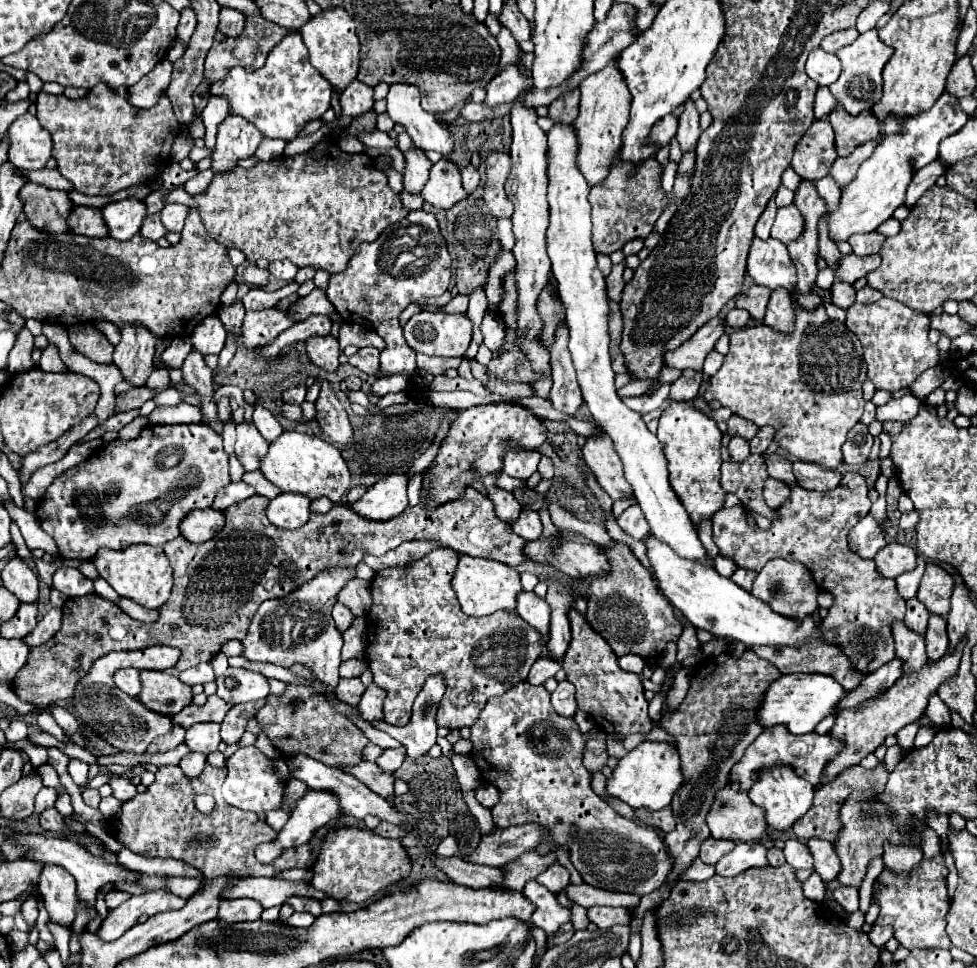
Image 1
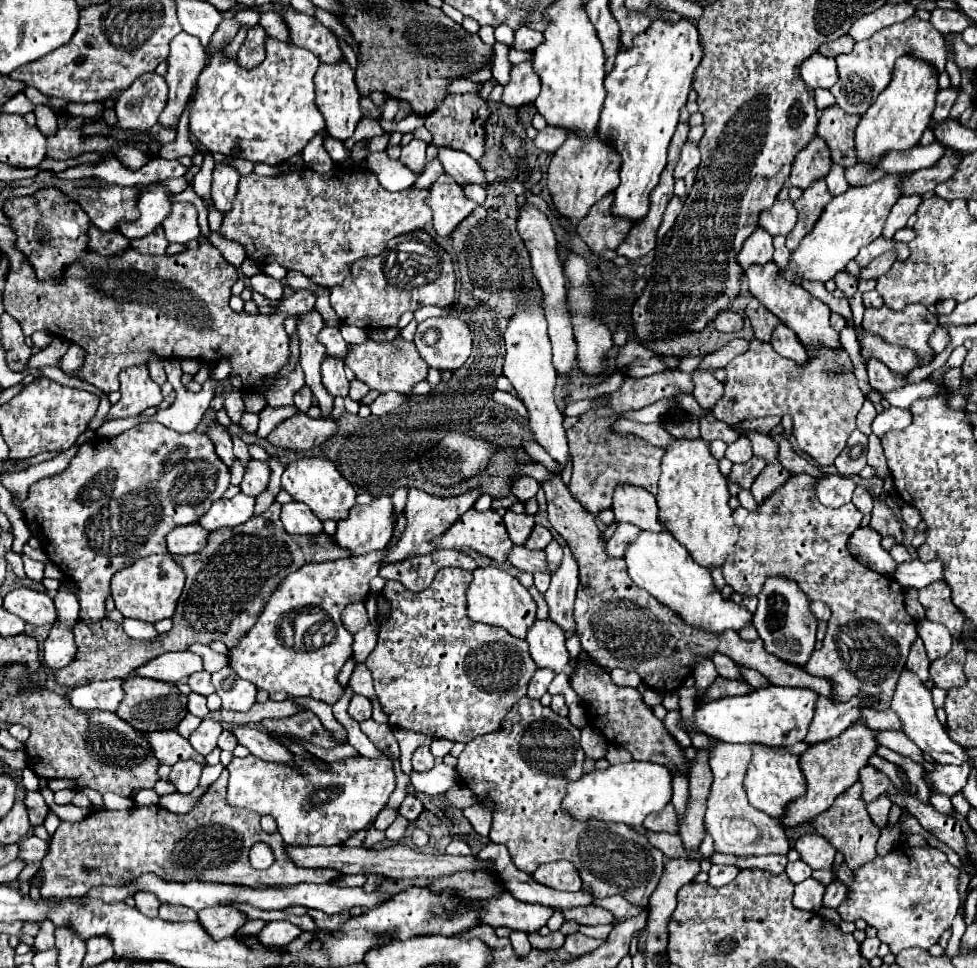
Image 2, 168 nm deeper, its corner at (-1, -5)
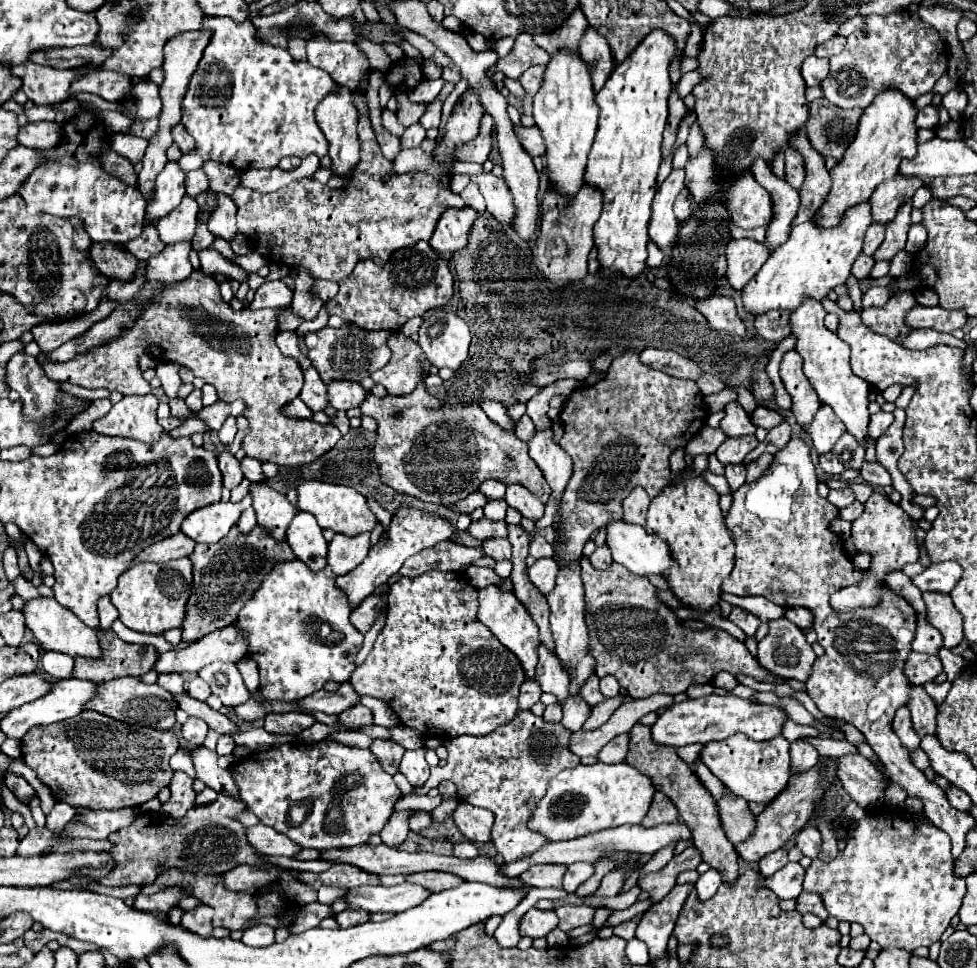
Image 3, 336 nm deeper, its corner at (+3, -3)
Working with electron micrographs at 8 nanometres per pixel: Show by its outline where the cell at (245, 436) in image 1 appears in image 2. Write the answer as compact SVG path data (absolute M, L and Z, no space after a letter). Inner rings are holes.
M251 459L245 467L245 475L241 481L241 491L257 497L269 483L269 465L259 459Z

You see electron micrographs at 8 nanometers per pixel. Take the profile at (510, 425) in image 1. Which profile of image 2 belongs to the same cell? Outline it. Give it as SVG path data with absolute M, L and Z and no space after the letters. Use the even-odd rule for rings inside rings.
M409 489L407 505L405 505L407 529L405 529L405 533L401 535L399 543L387 553L387 559L383 561L383 565L385 565L385 563L401 561L401 559L405 559L405 557L431 553L433 547L429 545L429 539L435 537L435 535L441 535L443 531L447 531L447 527L451 527L451 525L477 501L479 495L481 495L481 489L471 489L471 491L467 491L467 493L461 493L461 495L455 495L455 497L445 499L445 497L437 497L437 495L425 493L423 489Z

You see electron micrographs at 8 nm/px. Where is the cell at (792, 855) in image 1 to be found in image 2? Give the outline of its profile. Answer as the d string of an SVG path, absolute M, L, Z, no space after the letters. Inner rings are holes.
M799 859L799 861L789 863L787 869L785 869L785 873L789 875L789 879L791 879L793 883L801 883L801 881L805 881L805 879L811 877L811 867Z

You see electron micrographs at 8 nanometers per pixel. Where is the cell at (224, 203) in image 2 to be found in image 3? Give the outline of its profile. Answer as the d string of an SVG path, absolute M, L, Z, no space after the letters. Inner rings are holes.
M223 193L217 195L217 201L219 201L217 209L209 217L207 229L213 233L213 237L221 237L225 241L233 241L235 235L237 235L237 221L235 221L237 207L235 207L233 199L229 199Z

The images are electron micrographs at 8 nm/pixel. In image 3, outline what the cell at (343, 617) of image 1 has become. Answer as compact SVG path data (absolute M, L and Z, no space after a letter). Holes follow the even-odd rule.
M371 595L367 597L361 607L357 607L351 613L351 623L359 633L367 633L371 629L371 625L375 623L375 615L377 611L387 611L387 595Z

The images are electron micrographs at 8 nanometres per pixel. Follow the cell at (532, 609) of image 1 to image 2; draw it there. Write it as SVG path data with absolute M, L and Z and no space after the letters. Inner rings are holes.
M535 619L527 631L527 643L537 667L561 673L569 665L569 651L565 647L565 633L551 619Z

